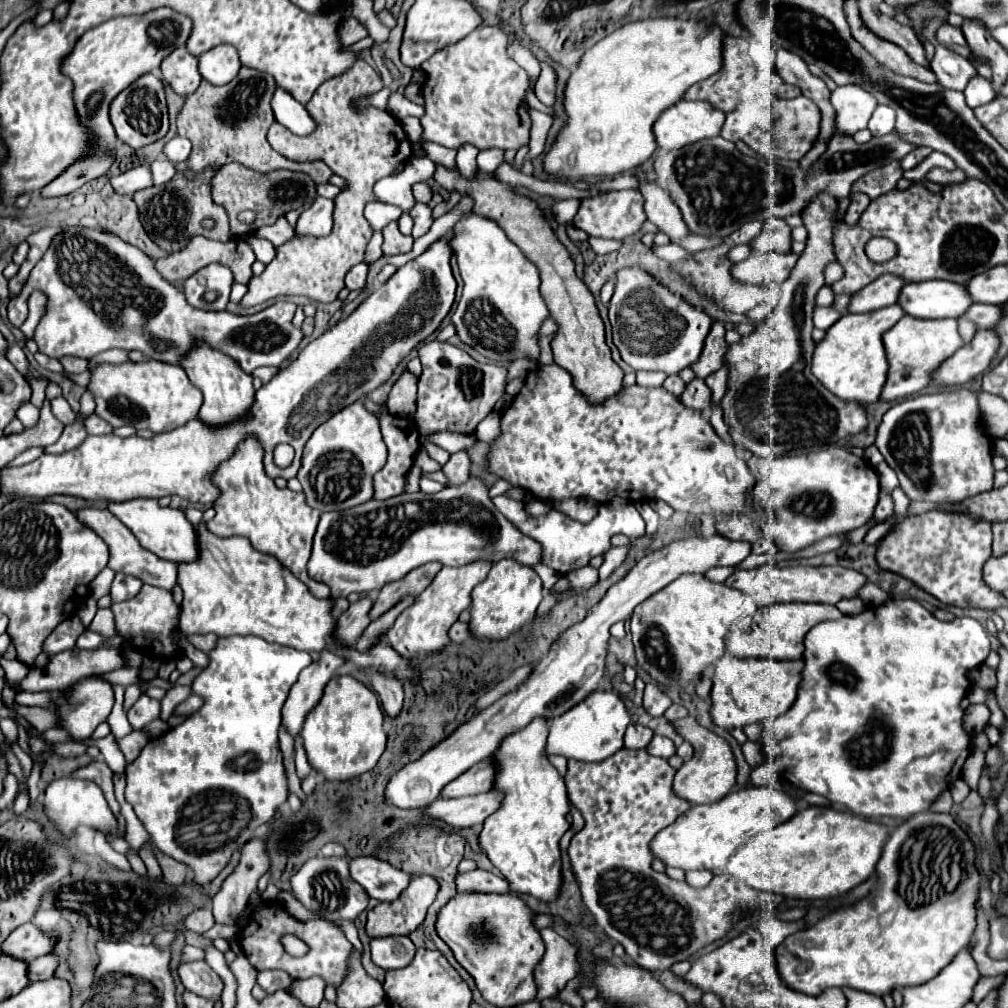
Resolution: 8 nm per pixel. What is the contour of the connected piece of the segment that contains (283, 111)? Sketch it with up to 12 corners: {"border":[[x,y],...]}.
{"border":[[277,88],[275,120],[293,134],[307,136],[315,120],[289,92]]}

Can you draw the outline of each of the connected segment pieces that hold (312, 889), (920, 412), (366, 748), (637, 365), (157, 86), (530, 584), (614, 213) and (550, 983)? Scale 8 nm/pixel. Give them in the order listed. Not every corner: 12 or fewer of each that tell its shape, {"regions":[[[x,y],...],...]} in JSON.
{"regions":[[[347,856],[311,858],[291,878],[295,898],[329,920],[355,920],[369,896]],[[977,394],[889,408],[875,446],[911,502],[993,488]],[[333,678],[305,718],[309,764],[327,780],[371,770],[385,750],[377,696]],[[641,268],[617,272],[613,344],[635,372],[679,374],[711,328]],[[145,74],[111,102],[117,138],[143,148],[163,138],[161,78]],[[501,560],[473,588],[471,638],[505,640],[543,600],[529,566]],[[639,190],[581,200],[573,226],[623,240],[647,220]],[[552,928],[535,970],[537,1000],[557,996],[581,970],[577,948]]]}

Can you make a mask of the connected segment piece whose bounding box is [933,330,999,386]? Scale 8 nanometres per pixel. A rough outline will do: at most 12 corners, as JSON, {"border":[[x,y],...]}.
{"border":[[995,330],[947,358],[933,384],[965,384],[983,374],[999,350]]}

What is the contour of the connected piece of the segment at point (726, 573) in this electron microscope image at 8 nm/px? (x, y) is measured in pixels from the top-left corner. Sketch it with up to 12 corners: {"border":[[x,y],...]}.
{"border":[[735,566],[717,567],[705,576],[713,582],[724,582]]}

